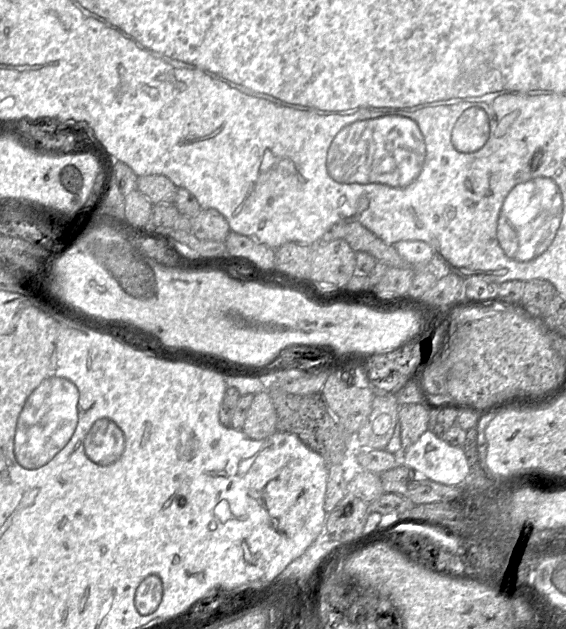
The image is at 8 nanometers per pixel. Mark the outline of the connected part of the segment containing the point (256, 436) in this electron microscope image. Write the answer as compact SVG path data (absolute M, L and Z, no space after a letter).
M267 390L253 396L242 432L253 440L261 440L277 432L277 414Z

